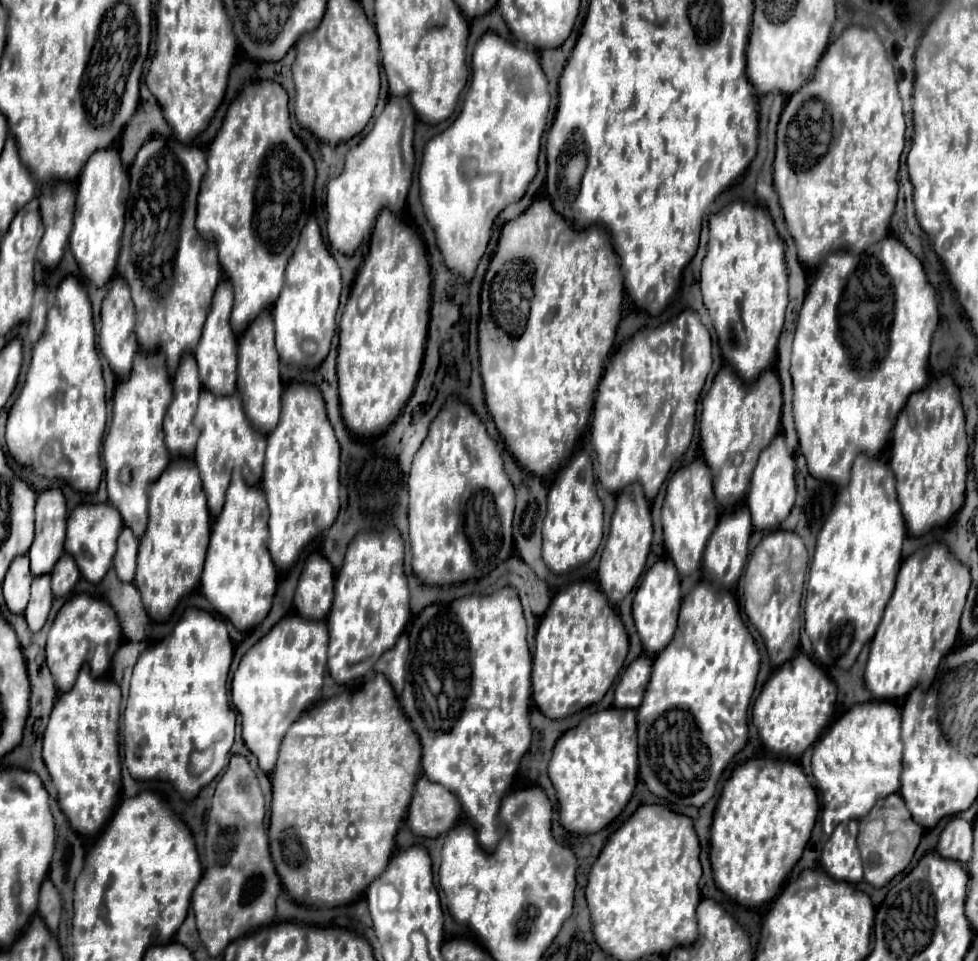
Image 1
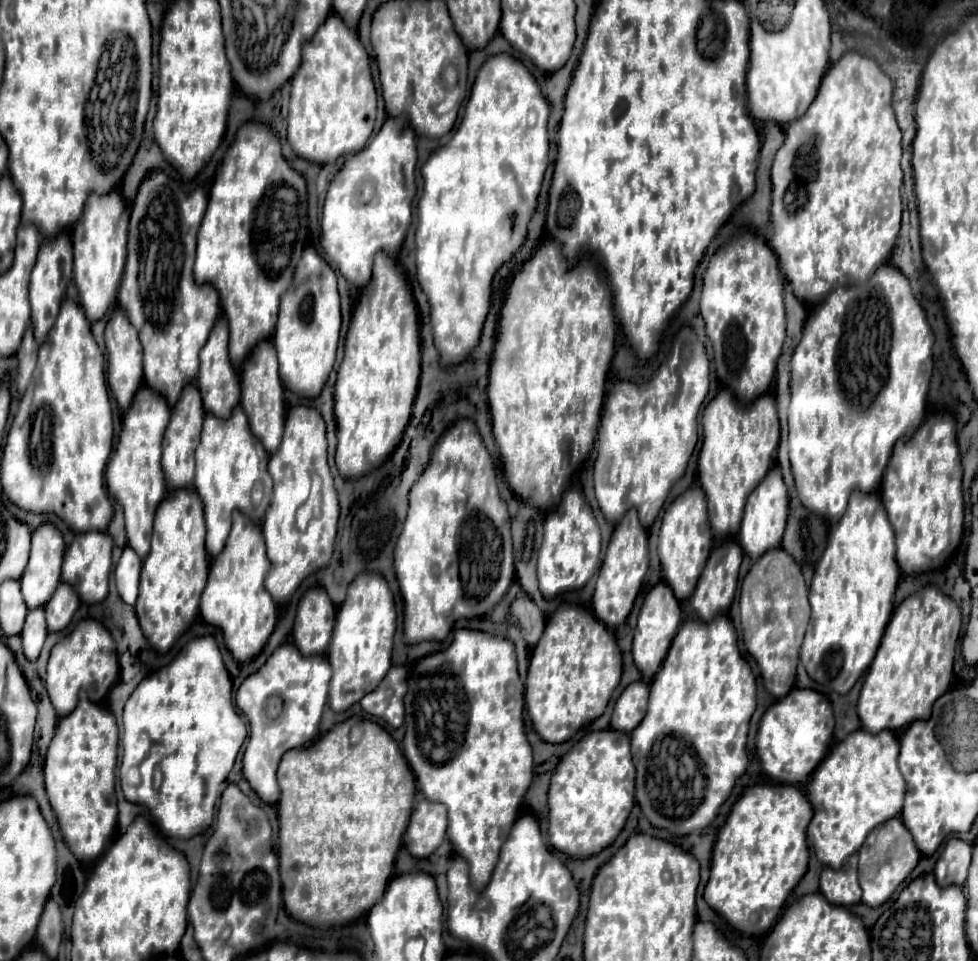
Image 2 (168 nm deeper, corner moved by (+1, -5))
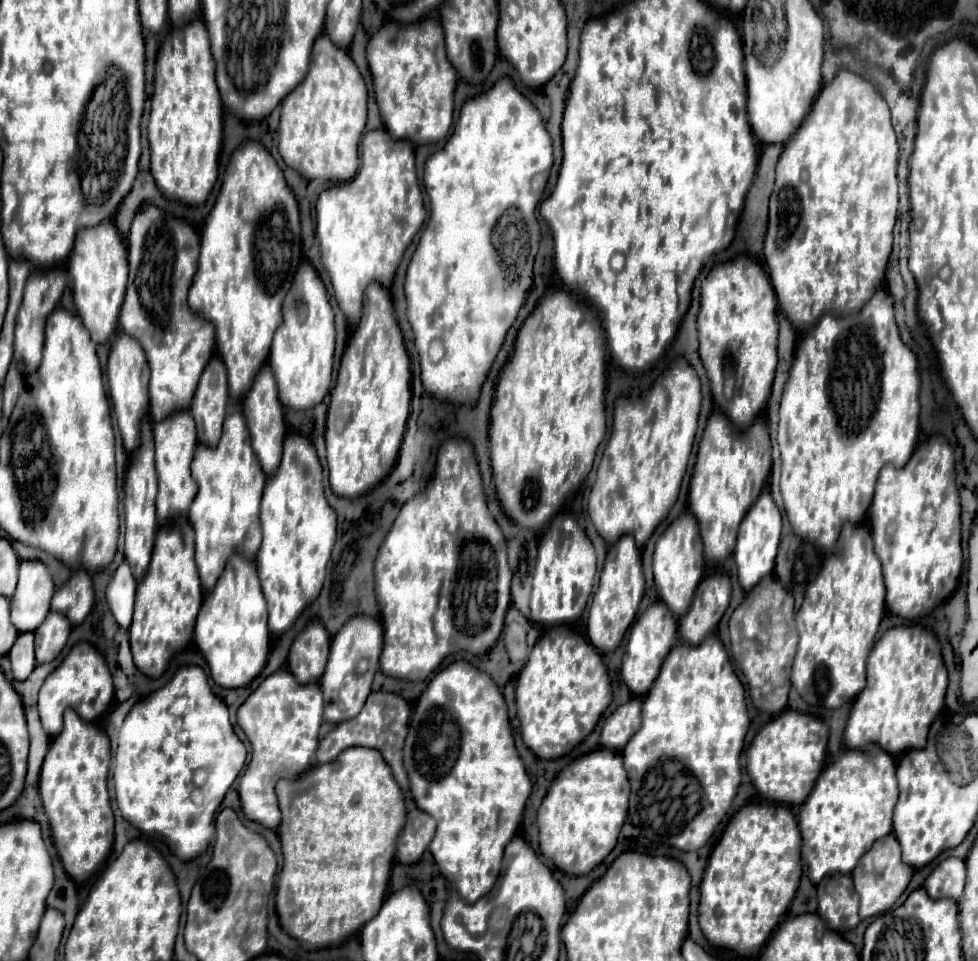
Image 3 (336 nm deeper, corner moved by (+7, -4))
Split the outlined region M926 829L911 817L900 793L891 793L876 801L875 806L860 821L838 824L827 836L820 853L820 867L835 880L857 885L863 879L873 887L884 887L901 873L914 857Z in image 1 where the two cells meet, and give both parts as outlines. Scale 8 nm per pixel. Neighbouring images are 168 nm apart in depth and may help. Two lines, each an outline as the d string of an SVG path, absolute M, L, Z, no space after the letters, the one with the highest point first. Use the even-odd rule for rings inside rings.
M899 792L878 799L871 811L860 819L858 825L856 844L862 859L864 880L873 887L880 888L905 871L924 832L926 829L913 820Z
M857 820L838 824L834 832L827 836L820 853L820 867L828 875L853 885L864 879L862 859L856 844L858 825Z

